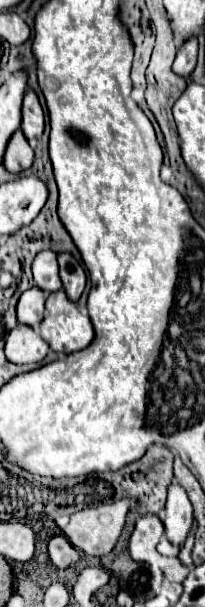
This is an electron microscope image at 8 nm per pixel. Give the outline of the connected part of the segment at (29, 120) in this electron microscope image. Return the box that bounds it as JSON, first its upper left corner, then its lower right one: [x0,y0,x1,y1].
[21,89,45,139]

